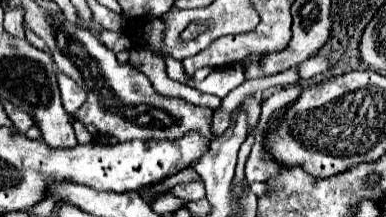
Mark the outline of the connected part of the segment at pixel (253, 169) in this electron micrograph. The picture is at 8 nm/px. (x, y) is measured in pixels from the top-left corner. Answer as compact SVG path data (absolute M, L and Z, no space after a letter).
M264 131L255 135L255 142L245 164L245 178L249 184L253 182L266 182L278 171L278 165L266 155L264 151Z

